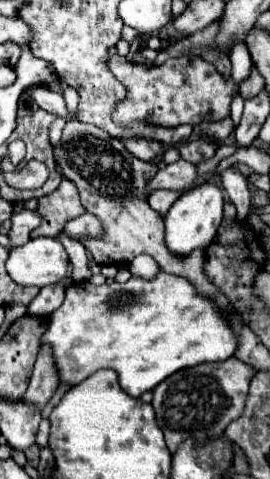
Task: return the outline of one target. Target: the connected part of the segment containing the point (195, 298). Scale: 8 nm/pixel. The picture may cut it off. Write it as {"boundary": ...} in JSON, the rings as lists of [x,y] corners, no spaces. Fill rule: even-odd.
{"boundary":[[[160,272],[154,280],[132,276],[124,284],[112,282],[96,286],[92,282],[76,282],[68,286],[64,304],[48,316],[48,328],[42,334],[40,344],[52,348],[62,384],[76,386],[98,368],[112,368],[118,372],[122,390],[134,398],[142,392],[154,390],[164,378],[180,368],[190,368],[202,362],[220,362],[234,356],[236,350],[236,338],[228,328],[228,320],[216,310],[216,304],[200,296],[188,280],[166,272]]]}

